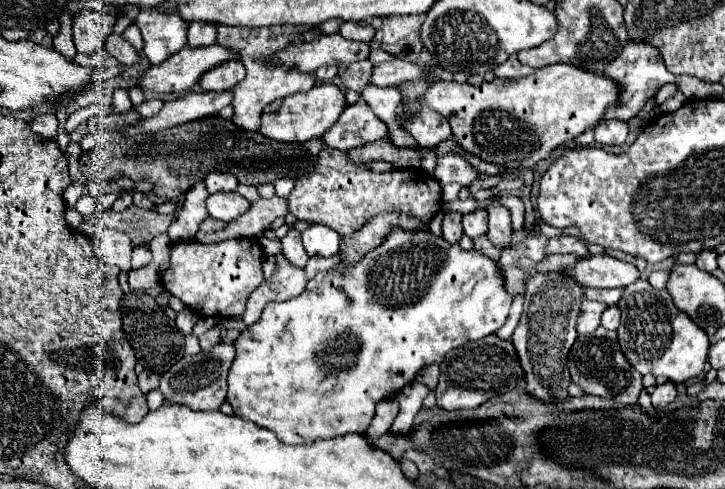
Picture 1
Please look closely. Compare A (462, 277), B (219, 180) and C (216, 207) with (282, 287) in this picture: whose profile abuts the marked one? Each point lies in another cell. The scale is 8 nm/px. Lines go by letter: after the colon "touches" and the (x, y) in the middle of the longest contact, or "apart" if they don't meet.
A: touches (279, 301)
B: apart
C: apart

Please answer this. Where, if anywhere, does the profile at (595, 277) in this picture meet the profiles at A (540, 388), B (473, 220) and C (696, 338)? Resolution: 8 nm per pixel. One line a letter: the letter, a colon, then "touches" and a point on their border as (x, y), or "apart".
A: touches (575, 280)
B: apart
C: touches (632, 283)

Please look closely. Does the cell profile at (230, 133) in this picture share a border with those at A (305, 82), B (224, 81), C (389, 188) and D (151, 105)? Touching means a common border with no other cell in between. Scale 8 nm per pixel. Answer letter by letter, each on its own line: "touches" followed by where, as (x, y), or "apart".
A: touches (242, 127)
B: apart
C: touches (315, 166)
D: touches (137, 112)

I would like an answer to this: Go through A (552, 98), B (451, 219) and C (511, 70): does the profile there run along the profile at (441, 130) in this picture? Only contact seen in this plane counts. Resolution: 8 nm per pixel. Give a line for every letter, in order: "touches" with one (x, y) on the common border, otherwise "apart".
A: touches (436, 114)
B: apart
C: apart

